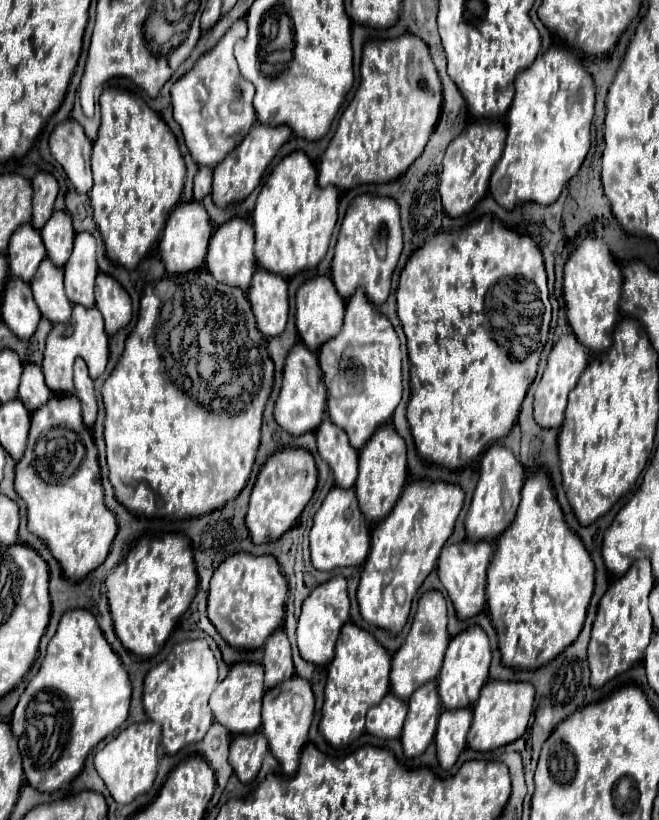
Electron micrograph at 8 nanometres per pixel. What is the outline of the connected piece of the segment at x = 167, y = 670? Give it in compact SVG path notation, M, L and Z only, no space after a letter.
M184 640L172 648L164 662L154 666L144 678L144 708L154 722L162 726L162 746L168 754L176 754L186 744L204 738L212 724L208 698L218 684L218 664L206 640Z

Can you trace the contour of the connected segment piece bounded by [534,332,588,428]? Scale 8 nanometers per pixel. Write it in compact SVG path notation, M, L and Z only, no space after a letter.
M568 332L566 336L562 336L554 344L552 352L548 354L548 364L546 364L542 380L536 388L536 396L534 396L534 418L540 426L544 426L544 428L560 428L562 426L568 394L576 386L576 382L578 382L582 370L586 368L586 364L588 364L586 348L578 342L578 338L572 332Z

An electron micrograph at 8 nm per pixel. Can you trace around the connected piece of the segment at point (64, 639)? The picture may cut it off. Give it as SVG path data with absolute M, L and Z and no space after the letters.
M80 608L64 612L40 670L12 714L12 732L20 744L28 784L40 792L54 792L74 780L88 752L124 724L130 694L128 672L102 636L94 616Z

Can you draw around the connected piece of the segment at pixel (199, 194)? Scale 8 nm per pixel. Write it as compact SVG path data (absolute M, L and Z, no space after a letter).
M200 166L196 178L194 178L194 200L202 202L204 196L208 196L212 190L212 168Z

